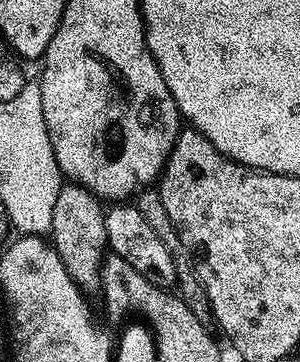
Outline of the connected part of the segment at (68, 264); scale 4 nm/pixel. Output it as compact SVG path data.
M67 182L60 189L60 197L56 197L56 205L52 208L48 239L76 285L83 292L97 292L102 285L102 256L108 247L103 200L79 183Z

